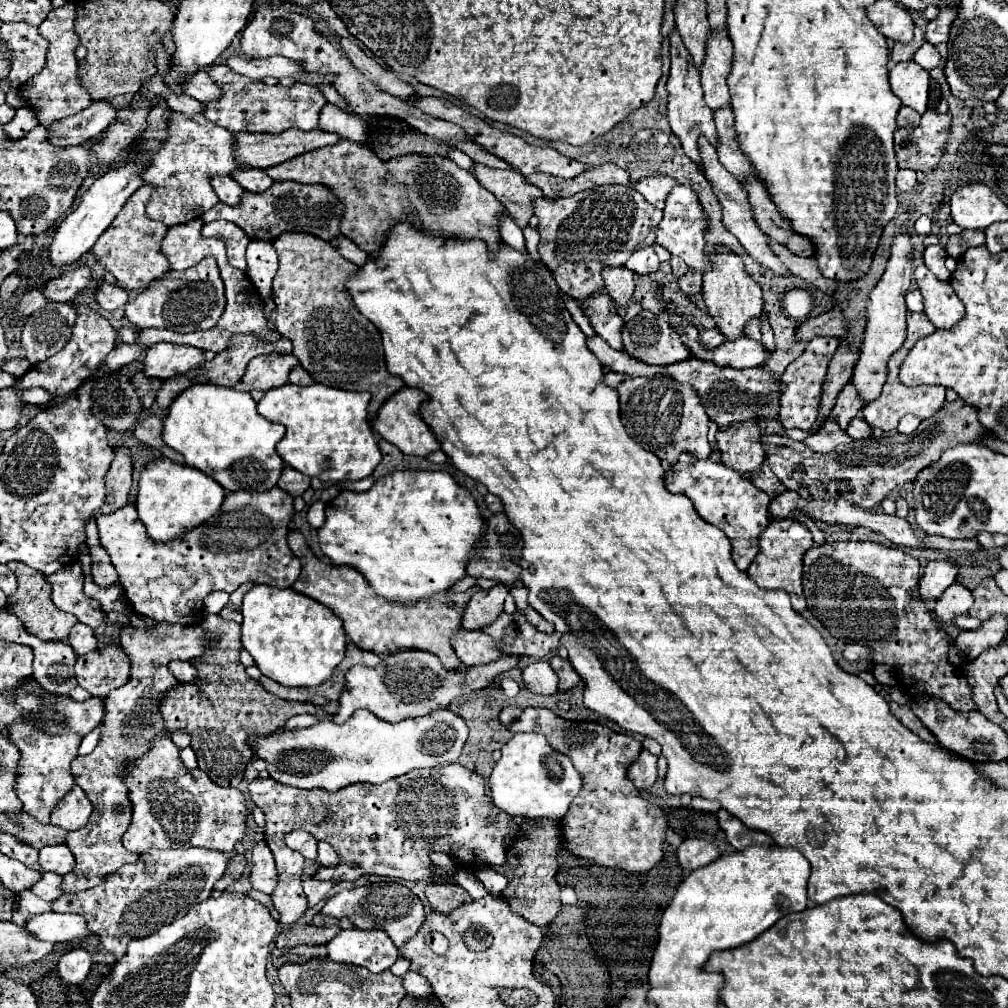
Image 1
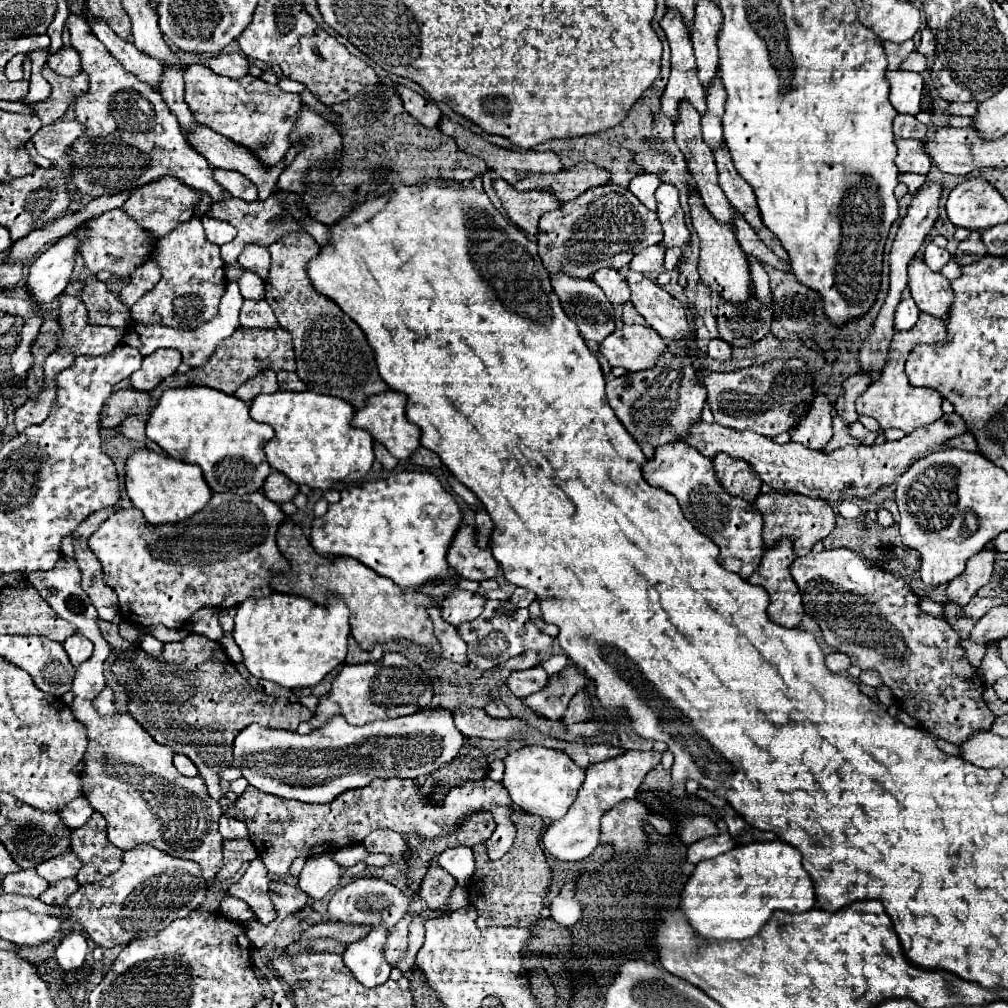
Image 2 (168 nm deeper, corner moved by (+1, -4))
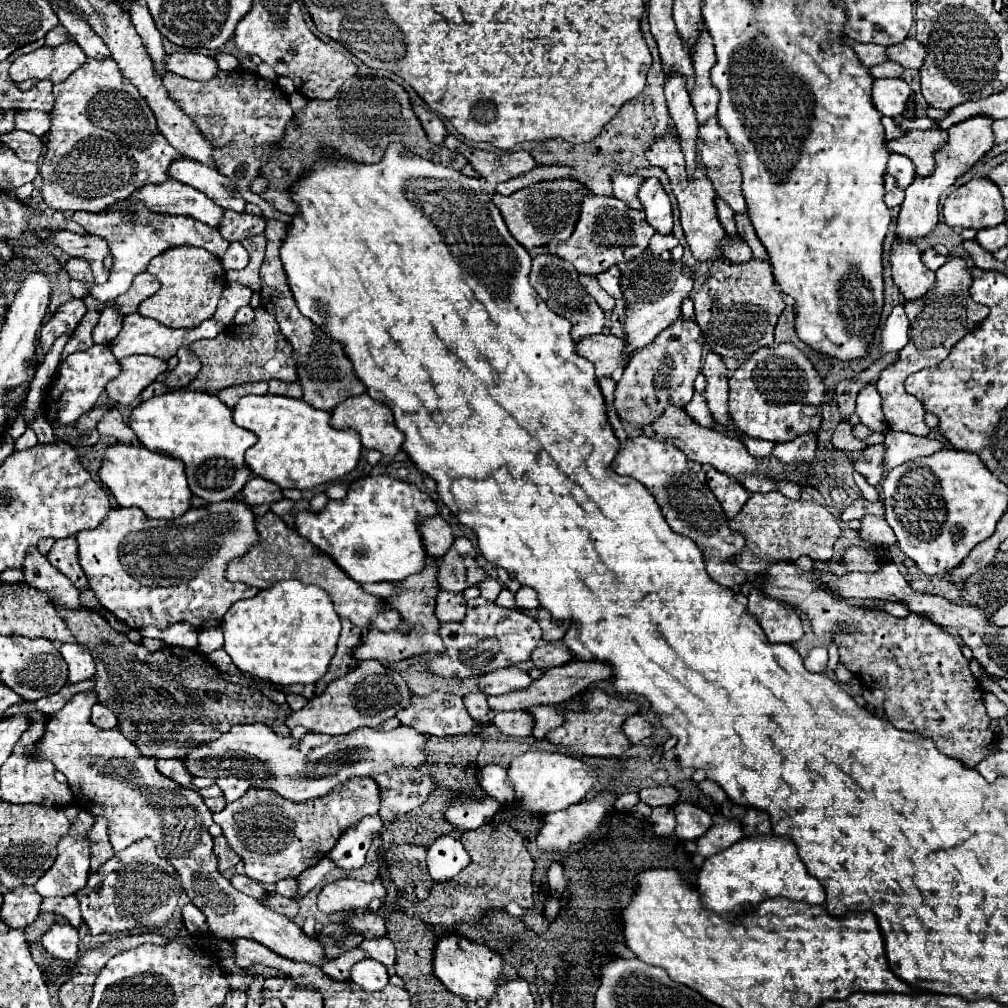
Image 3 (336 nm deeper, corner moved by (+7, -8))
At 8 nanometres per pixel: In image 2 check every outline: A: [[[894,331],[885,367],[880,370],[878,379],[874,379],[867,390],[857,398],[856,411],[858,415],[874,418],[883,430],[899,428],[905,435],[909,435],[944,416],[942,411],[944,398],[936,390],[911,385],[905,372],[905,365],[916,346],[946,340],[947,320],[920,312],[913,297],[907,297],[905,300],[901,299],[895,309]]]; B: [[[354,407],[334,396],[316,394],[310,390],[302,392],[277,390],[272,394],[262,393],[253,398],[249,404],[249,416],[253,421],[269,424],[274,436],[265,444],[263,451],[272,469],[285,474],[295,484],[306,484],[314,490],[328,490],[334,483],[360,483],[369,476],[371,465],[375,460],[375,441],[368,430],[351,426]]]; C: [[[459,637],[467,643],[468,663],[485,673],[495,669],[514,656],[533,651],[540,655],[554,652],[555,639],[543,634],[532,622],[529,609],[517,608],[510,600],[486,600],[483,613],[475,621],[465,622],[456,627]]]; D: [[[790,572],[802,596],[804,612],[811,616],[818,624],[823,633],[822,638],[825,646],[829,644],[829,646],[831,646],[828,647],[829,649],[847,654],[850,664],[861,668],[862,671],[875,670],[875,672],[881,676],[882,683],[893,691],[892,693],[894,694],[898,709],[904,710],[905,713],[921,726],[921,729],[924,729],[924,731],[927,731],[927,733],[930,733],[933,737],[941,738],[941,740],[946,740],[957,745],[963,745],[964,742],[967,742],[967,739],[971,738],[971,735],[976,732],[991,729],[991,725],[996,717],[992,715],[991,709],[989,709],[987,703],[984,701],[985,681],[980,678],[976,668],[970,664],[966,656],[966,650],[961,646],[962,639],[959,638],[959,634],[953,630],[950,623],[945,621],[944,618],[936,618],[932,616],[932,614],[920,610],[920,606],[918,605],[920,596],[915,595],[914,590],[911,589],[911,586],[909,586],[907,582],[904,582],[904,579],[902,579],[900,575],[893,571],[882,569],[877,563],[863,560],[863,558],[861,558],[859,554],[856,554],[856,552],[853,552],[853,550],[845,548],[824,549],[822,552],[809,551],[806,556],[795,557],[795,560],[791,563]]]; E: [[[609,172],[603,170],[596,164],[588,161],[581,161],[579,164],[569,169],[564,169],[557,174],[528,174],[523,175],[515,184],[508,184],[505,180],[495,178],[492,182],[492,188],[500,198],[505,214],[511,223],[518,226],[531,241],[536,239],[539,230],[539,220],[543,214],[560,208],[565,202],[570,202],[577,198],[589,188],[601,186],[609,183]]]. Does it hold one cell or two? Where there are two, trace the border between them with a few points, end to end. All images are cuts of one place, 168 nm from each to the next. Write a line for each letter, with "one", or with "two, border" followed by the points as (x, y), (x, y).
A: two, border (920, 312), (917, 320), (908, 330), (895, 331)
B: one
C: one
D: one
E: two, border (511, 185), (517, 190), (542, 189), (549, 191), (563, 203)

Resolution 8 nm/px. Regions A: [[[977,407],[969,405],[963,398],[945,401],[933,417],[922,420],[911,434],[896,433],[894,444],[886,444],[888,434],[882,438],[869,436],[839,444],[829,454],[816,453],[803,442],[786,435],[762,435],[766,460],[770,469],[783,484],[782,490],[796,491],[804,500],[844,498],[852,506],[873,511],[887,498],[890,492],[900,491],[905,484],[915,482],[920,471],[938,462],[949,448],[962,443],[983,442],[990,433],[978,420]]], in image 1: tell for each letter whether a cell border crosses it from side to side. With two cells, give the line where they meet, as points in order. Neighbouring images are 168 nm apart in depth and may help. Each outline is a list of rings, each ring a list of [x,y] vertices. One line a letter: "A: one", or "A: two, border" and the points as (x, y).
A: one

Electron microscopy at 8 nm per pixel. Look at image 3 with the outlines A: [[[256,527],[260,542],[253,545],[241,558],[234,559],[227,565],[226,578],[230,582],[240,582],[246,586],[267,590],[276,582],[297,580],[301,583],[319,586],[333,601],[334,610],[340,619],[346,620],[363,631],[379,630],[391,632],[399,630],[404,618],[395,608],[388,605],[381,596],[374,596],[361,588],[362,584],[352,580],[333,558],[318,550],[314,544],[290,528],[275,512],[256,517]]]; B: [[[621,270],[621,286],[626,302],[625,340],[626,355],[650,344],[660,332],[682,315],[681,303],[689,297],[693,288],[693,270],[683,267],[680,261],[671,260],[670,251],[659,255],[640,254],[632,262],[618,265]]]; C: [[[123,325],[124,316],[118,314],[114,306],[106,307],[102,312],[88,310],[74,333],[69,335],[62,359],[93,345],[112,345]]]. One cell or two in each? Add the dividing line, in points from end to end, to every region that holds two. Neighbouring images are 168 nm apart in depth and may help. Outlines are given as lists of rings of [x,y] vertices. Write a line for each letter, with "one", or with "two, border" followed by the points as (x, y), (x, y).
A: one
B: one
C: two, border (101, 312), (97, 323), (91, 331), (91, 339), (94, 344)

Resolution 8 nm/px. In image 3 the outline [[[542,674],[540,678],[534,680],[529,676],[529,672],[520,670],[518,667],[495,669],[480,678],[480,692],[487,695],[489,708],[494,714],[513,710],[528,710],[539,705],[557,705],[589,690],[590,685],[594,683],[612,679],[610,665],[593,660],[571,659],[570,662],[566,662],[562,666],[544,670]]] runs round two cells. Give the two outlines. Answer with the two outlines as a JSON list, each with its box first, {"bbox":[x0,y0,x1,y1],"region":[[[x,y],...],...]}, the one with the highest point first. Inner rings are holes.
[{"bbox":[487,659,612,713],"region":[[[571,659],[570,662],[566,662],[562,666],[544,670],[542,674],[540,678],[533,679],[531,685],[525,688],[525,690],[517,690],[516,692],[509,692],[508,694],[502,694],[500,696],[487,695],[487,702],[492,713],[528,710],[533,706],[539,705],[557,705],[589,690],[590,685],[594,683],[612,679],[612,669],[610,665],[606,665],[605,662],[593,660],[584,661]]]},{"bbox":[480,667,533,696],"region":[[[518,667],[495,669],[480,678],[480,692],[500,696],[517,690],[525,690],[533,682],[529,675],[529,672],[520,670]]]}]

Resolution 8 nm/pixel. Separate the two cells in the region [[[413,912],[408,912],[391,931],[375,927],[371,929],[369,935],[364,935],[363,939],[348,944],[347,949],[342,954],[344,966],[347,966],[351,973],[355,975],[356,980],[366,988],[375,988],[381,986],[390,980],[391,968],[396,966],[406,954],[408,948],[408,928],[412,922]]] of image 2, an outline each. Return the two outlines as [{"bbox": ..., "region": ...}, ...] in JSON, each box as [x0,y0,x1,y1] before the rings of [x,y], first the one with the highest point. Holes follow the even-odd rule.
[{"bbox":[384,912,413,966],"region":[[[408,912],[386,937],[384,952],[389,965],[396,966],[406,954],[408,948],[408,928],[412,922],[413,912]]]},{"bbox":[342,927,392,988],"region":[[[375,927],[363,939],[348,944],[342,954],[344,966],[347,966],[356,980],[366,988],[381,986],[390,980],[392,965],[389,965],[384,952],[387,929]]]}]

